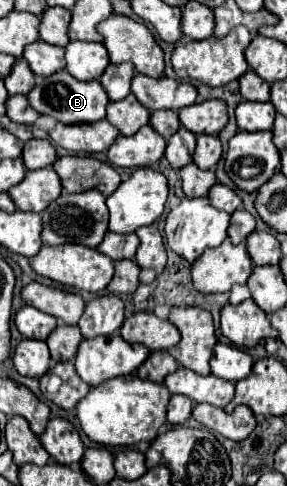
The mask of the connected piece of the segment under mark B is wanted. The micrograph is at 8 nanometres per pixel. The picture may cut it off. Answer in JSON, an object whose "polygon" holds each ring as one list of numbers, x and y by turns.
{"polygon":[[65,69,39,79,27,99,39,113,51,115,61,123,93,123,105,119,105,107,109,103,109,97,99,81,79,81]]}

